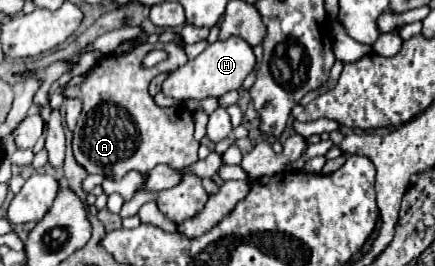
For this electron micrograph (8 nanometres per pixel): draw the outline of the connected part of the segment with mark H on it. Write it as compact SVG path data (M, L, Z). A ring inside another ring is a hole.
M232 36L226 42L216 40L214 44L208 44L200 56L188 60L184 66L174 70L162 84L162 92L176 100L202 100L210 96L216 98L230 90L238 90L246 80L246 76L254 70L254 66L256 66L256 56L246 40L238 36Z

